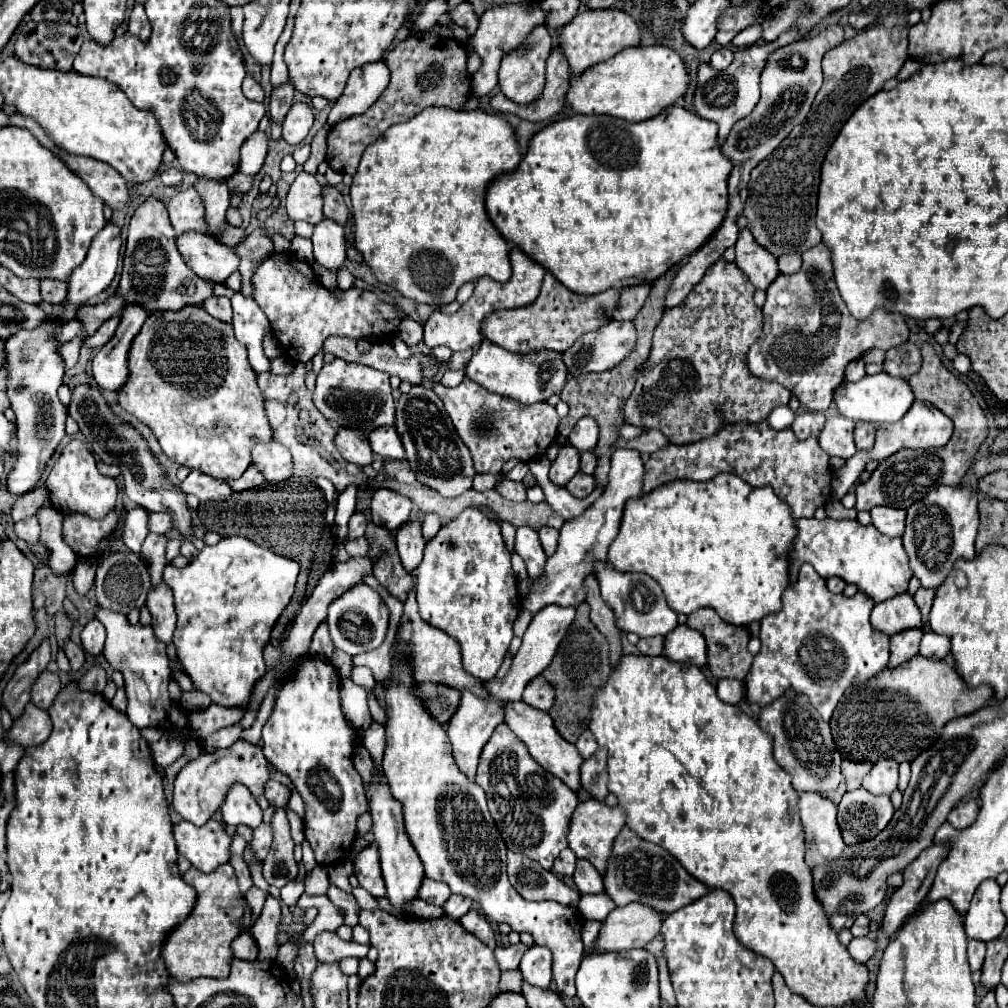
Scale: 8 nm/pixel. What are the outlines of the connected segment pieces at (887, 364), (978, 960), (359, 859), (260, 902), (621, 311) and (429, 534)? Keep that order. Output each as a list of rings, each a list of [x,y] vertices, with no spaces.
[[[904,343],[894,349],[888,349],[886,361],[884,361],[884,371],[892,377],[902,377],[910,379],[918,369],[922,367],[922,355],[920,347],[914,343]]]
[[[968,941],[968,963],[972,971],[980,971],[982,963],[984,963],[984,953],[986,953],[986,943],[982,941]]]
[[[374,843],[354,857],[354,875],[370,895],[386,897],[386,885],[382,881],[382,871],[378,861],[378,847]]]
[[[252,887],[250,892],[251,893],[245,893],[244,897],[252,910],[252,927],[263,909],[267,894],[257,887]]]
[[[648,283],[622,289],[620,291],[620,299],[618,299],[618,309],[614,311],[614,319],[632,321],[638,315],[638,311],[642,309],[650,289],[652,289],[652,285],[648,285]]]
[[[426,515],[426,519],[424,519],[424,525],[422,525],[422,533],[424,533],[424,541],[430,541],[436,533],[438,533],[438,529],[442,527],[442,523],[440,523],[440,519],[438,519],[438,515]]]

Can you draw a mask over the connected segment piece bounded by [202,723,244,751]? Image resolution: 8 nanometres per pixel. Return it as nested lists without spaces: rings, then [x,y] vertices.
[[[234,723],[234,725],[230,725],[230,727],[224,727],[224,729],[220,729],[220,731],[212,733],[212,735],[208,735],[208,737],[202,741],[202,747],[204,747],[206,751],[230,747],[234,741],[240,739],[242,729],[244,729],[244,727],[242,727],[240,723]]]

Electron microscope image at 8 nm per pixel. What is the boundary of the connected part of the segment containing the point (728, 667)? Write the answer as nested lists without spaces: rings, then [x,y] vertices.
[[[698,609],[698,611],[690,613],[686,625],[704,635],[706,649],[708,649],[708,663],[706,665],[708,665],[708,669],[712,671],[712,675],[716,679],[732,677],[732,679],[742,681],[746,677],[746,673],[748,673],[750,665],[752,665],[752,655],[748,651],[748,641],[750,641],[748,629],[736,627],[736,625],[730,625],[730,623],[722,621],[714,609]]]

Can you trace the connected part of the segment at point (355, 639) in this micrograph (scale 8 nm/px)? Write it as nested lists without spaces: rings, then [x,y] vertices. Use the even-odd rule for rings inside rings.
[[[360,583],[360,585],[352,587],[340,599],[336,599],[330,605],[328,619],[326,619],[336,649],[340,649],[348,655],[360,655],[364,651],[376,649],[386,637],[388,621],[390,621],[390,611],[384,603],[384,599],[380,597],[378,591],[374,591],[366,583]]]

